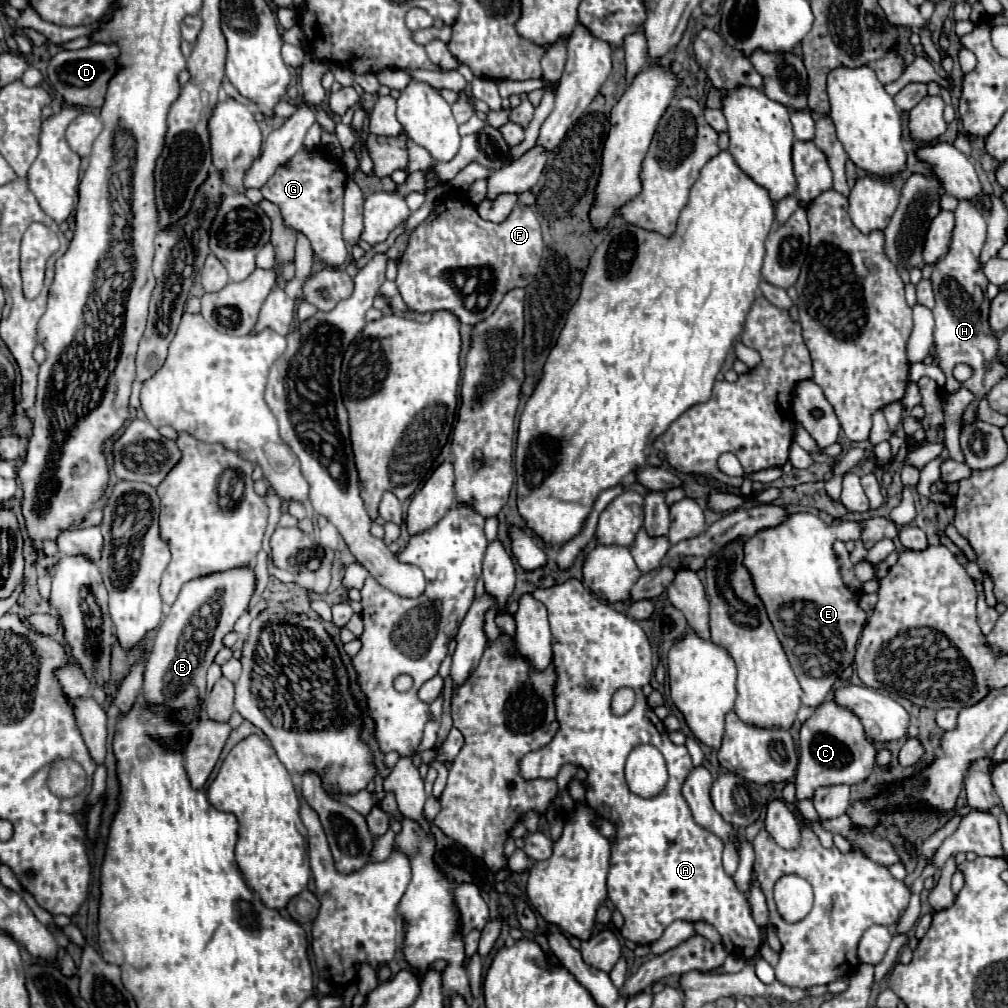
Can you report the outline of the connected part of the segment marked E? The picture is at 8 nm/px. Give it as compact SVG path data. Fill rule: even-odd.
M792 513L790 519L786 519L786 523L774 529L758 531L758 535L754 535L750 543L746 543L746 567L750 569L756 591L766 605L768 617L778 633L778 639L786 651L794 675L798 677L798 683L804 691L802 703L808 707L818 707L820 703L824 703L840 673L852 665L860 631L866 625L866 611L860 607L860 597L866 595L866 583L862 583L858 591L850 591L844 585L844 595L834 585L826 585L828 583L826 579L842 579L840 563L834 553L834 543L858 539L858 537L860 537L860 527L856 521L826 523L812 513Z

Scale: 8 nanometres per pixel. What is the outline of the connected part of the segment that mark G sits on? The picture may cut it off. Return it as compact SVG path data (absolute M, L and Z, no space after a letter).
M298 151L288 161L288 167L278 167L278 171L264 183L262 195L276 203L286 219L288 227L302 231L310 243L314 253L322 263L330 267L340 267L348 261L348 251L342 239L342 183L346 181L344 171L338 163L326 157L326 153L314 151Z

